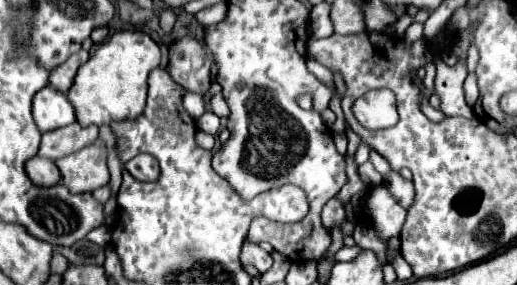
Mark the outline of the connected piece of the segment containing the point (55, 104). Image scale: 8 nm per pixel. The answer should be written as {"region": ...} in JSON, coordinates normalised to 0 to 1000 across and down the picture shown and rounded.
{"region":[[[87,302],[64,337],[64,414],[79,463],[95,463],[103,449],[141,435],[145,379],[122,323],[106,316],[103,302]]]}

